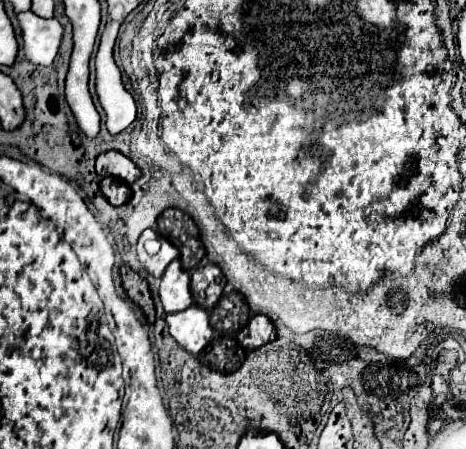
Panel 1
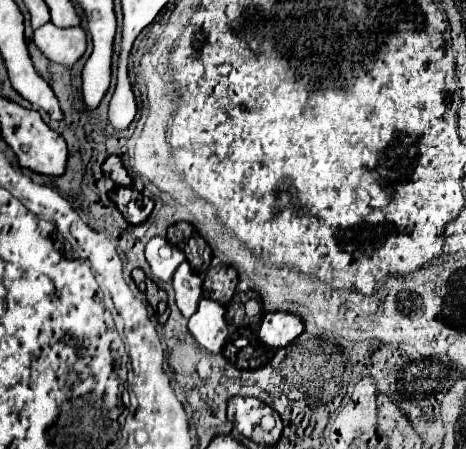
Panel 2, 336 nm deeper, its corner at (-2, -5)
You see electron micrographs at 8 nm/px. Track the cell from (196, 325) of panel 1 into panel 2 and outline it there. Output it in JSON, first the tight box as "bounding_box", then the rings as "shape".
{"bounding_box":[189,298,229,352],"shape":[[[201,298],[197,312],[189,318],[189,330],[203,348],[209,352],[219,352],[229,336],[223,304]]]}

